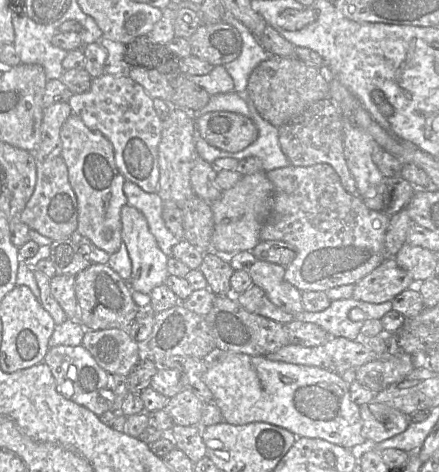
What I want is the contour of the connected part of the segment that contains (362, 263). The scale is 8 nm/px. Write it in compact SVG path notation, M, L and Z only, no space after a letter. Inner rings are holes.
M329 164L290 165L267 172L267 177L273 185L273 202L259 237L263 242L284 241L296 248L296 257L285 268L285 279L298 290L326 292L343 285L355 285L385 260L385 236L390 216L369 209L359 195L348 193Z

